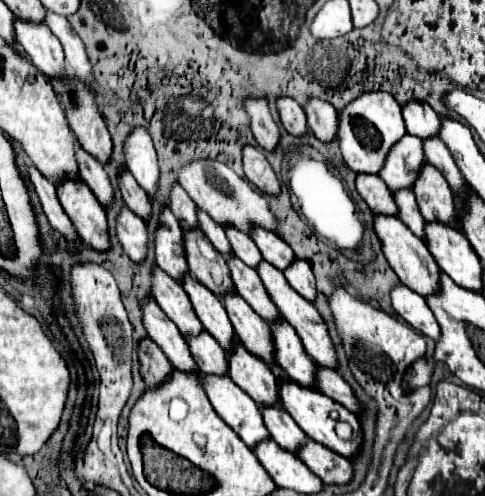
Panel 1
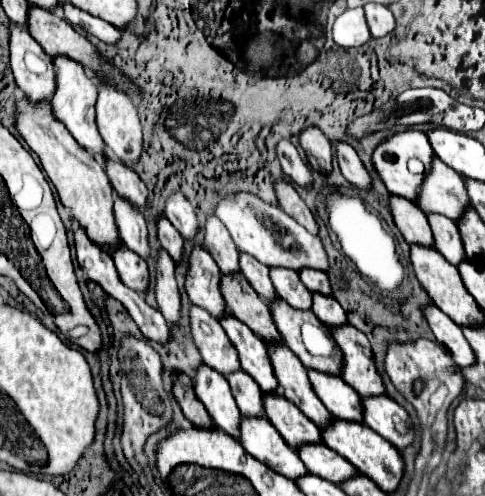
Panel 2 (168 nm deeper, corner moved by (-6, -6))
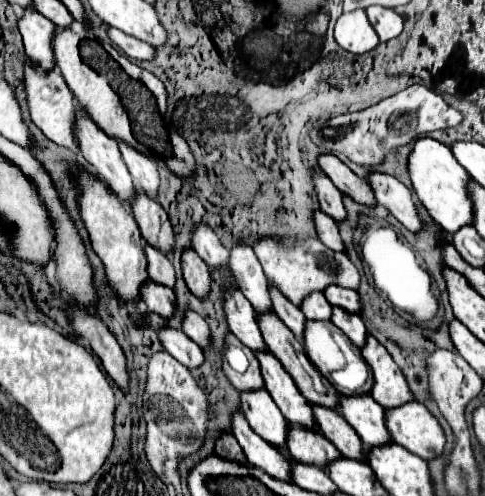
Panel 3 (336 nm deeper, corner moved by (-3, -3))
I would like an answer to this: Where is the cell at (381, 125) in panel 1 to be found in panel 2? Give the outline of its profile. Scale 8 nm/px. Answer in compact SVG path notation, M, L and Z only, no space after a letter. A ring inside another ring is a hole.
M422 131L394 133L392 137L380 141L372 153L372 165L378 177L382 179L382 183L386 185L386 189L406 199L414 199L416 189L422 181L422 173L430 167L430 159L432 159L432 147L428 143L428 137Z

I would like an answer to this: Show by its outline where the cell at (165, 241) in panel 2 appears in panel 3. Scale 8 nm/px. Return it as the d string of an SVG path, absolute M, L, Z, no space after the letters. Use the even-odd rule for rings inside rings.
M187 250L183 254L183 276L189 290L199 300L205 300L211 290L211 274L209 274L209 266L193 250Z

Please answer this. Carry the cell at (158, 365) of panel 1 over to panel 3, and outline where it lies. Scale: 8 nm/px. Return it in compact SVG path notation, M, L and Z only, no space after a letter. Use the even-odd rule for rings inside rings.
M223 434L219 440L217 440L217 446L215 446L215 452L219 458L223 460L231 460L231 462L237 462L237 464L243 464L243 466L249 466L241 446L237 444L237 440L233 438L233 434Z

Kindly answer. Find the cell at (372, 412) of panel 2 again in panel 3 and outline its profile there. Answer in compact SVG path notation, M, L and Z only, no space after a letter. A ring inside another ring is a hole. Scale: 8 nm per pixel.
M419 402L387 410L387 428L395 444L423 460L443 456L445 432L437 418Z

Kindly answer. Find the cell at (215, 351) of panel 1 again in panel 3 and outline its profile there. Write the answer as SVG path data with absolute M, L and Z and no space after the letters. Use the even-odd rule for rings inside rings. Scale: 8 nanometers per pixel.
M241 392L241 404L249 426L271 446L285 448L291 424L285 420L269 392Z

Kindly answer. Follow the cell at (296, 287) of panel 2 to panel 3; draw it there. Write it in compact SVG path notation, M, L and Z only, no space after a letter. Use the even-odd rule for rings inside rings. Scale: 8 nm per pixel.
M313 292L305 298L305 302L301 304L301 312L309 318L309 320L331 320L333 314L333 306L325 300L325 296L321 292Z

